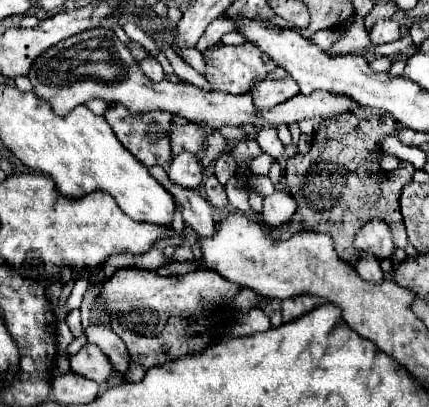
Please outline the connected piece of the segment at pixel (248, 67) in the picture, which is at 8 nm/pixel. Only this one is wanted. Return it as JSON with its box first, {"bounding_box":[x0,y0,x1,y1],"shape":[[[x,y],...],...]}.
{"bounding_box":[203,42,273,94],"shape":[[[249,42],[239,46],[215,46],[203,52],[205,78],[211,90],[247,94],[265,74],[273,72],[271,62],[261,60],[261,50]]]}

